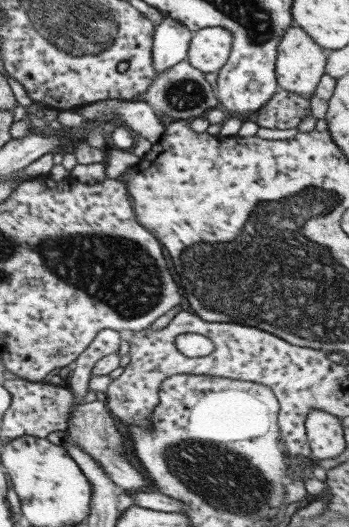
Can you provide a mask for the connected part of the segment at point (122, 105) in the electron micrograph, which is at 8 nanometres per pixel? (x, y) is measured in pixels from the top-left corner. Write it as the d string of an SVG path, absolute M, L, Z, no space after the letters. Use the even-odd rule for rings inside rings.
M107 99L74 109L85 121L101 121L106 116L118 117L136 135L158 143L165 134L166 127L158 120L155 109L142 99Z

